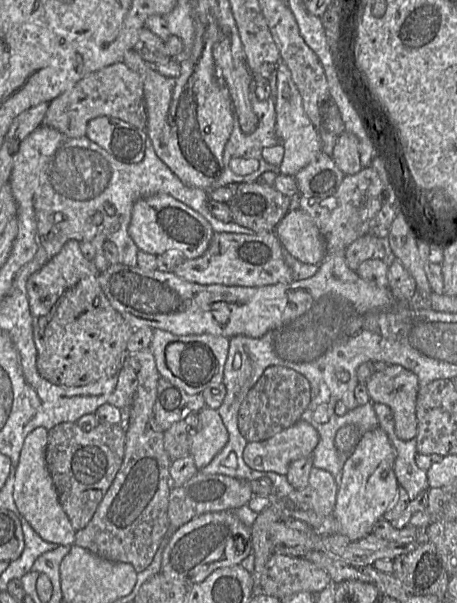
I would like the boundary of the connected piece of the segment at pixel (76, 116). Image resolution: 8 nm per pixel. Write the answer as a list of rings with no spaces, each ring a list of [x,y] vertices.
[[[118,62],[89,74],[52,100],[48,104],[42,125],[51,127],[70,138],[81,138],[86,135],[88,123],[101,116],[122,120],[136,128],[146,128],[147,111],[143,79],[125,63]]]

